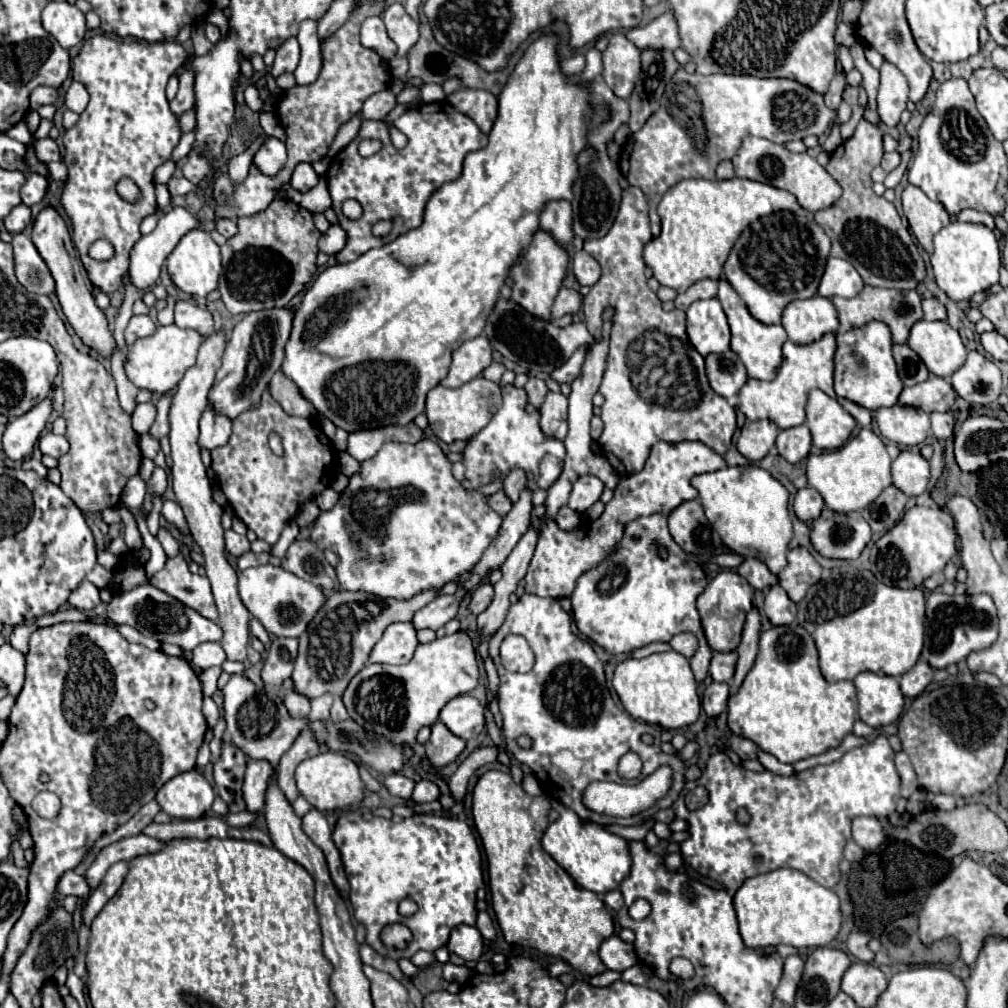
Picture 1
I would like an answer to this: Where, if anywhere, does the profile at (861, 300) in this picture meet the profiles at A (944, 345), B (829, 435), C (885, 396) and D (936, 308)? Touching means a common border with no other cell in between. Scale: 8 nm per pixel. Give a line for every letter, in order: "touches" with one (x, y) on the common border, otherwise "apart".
A: touches (911, 327)
B: apart
C: touches (869, 321)
D: touches (921, 309)

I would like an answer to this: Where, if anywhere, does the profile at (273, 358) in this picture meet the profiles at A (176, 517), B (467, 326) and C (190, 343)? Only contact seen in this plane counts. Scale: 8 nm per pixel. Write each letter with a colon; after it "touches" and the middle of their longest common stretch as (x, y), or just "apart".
A: apart
B: touches (288, 338)
C: apart

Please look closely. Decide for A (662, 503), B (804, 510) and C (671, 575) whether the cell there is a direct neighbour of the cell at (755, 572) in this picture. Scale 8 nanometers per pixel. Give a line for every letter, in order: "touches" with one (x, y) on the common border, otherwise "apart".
A: apart
B: apart
C: apart

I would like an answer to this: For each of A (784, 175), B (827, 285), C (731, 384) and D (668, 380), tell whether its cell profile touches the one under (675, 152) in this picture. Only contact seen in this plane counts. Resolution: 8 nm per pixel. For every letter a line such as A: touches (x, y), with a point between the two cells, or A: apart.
A: touches (758, 137)
B: apart
C: apart
D: touches (647, 207)

